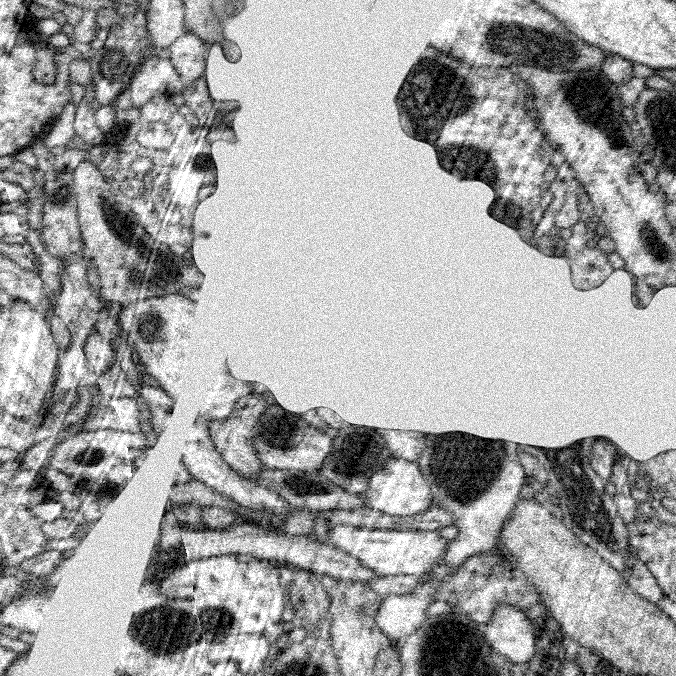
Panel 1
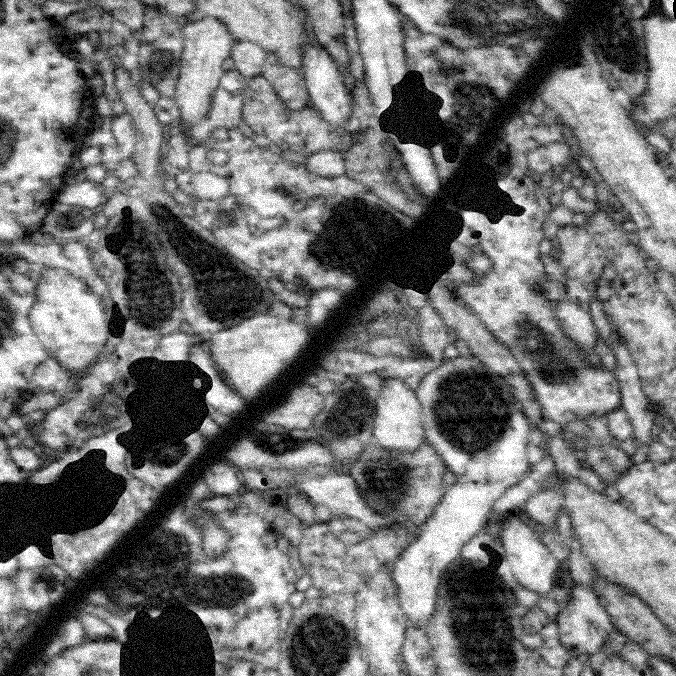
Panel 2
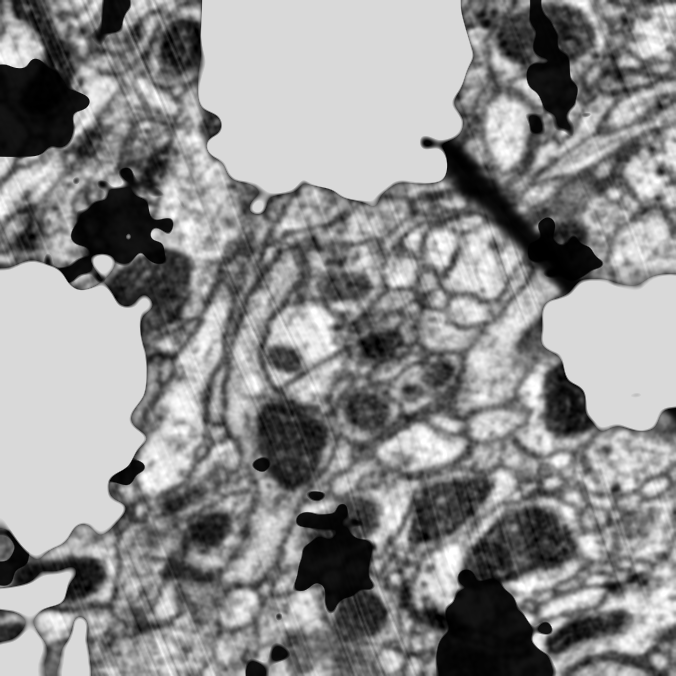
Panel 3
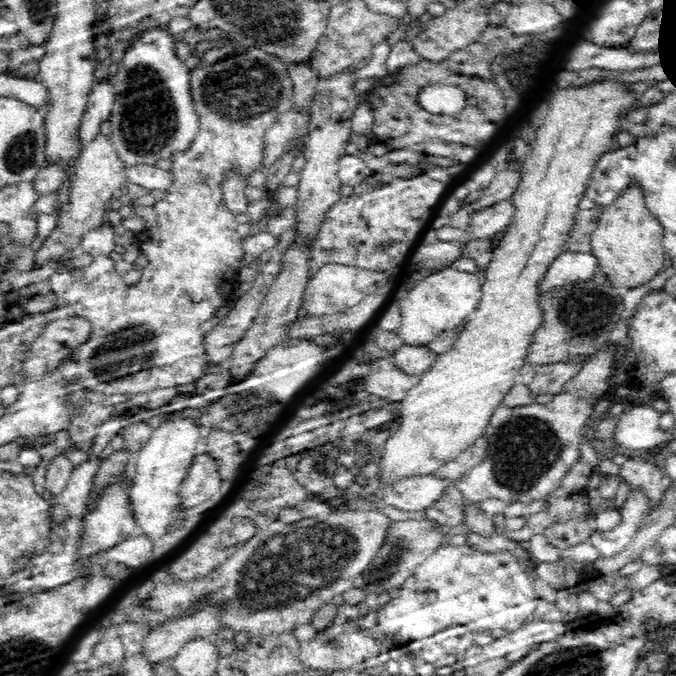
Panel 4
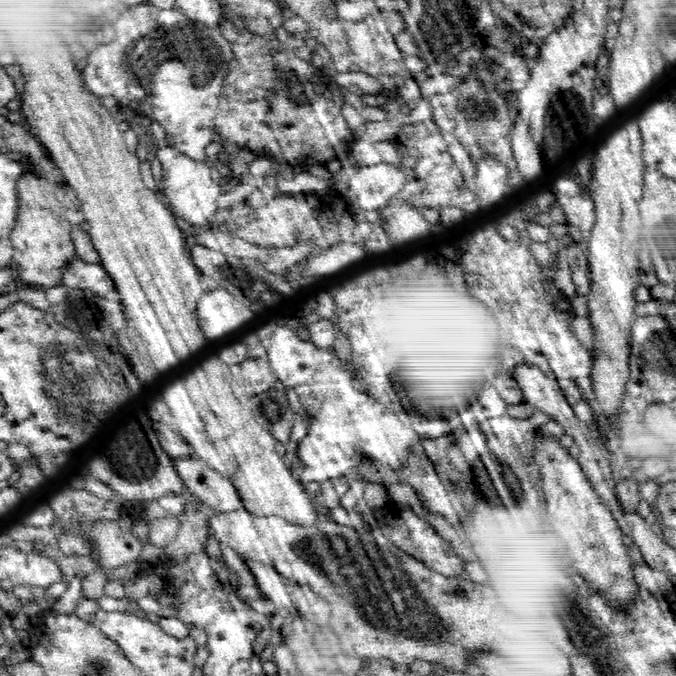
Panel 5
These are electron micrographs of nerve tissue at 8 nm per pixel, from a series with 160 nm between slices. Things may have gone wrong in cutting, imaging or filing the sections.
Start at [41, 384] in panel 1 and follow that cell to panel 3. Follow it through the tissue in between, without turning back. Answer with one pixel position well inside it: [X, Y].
[646, 254]

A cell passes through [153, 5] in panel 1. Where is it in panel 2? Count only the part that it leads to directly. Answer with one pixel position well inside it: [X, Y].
[207, 43]

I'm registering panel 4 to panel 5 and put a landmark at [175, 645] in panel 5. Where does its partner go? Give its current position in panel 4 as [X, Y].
[478, 647]

